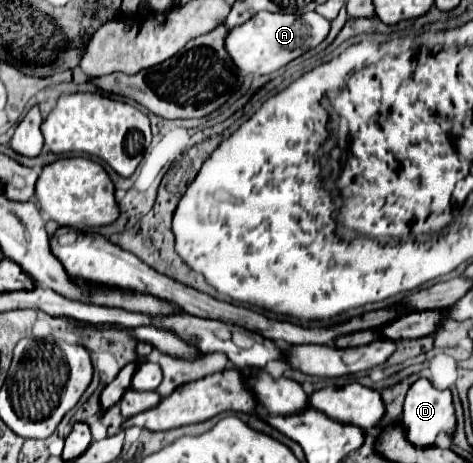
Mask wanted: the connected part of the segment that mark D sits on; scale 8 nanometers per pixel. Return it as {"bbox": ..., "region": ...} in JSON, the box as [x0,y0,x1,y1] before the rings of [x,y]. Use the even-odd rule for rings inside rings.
{"bbox":[402,379,456,447],"region":[[[418,379],[416,383],[410,385],[406,401],[404,401],[404,413],[402,413],[402,423],[408,429],[408,441],[416,447],[430,447],[436,441],[436,435],[446,431],[448,435],[454,433],[456,427],[456,417],[454,417],[454,407],[452,407],[452,395],[450,391],[440,391],[432,387],[428,379]]]}

